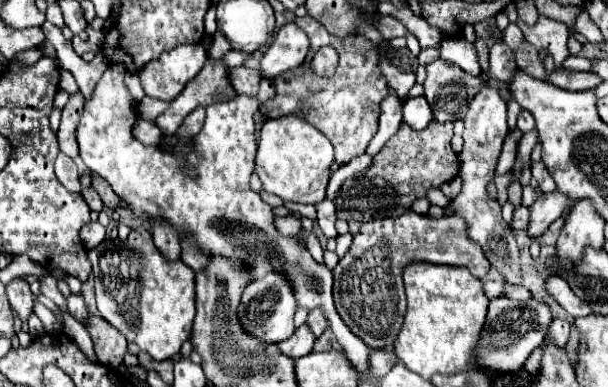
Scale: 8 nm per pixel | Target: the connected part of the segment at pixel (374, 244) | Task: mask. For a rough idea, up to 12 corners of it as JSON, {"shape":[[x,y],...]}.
{"shape":[[461,215],[361,225],[333,269],[335,307],[371,349],[405,317],[413,261],[491,269]]}

